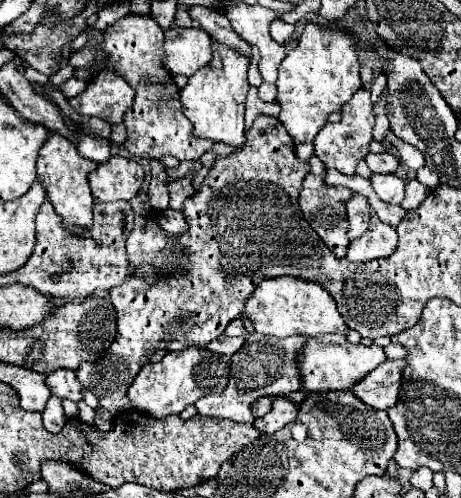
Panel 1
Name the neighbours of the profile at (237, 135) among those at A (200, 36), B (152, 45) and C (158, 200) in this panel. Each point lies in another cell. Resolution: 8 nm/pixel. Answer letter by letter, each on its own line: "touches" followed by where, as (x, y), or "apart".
A: touches (209, 62)
B: touches (191, 122)
C: apart

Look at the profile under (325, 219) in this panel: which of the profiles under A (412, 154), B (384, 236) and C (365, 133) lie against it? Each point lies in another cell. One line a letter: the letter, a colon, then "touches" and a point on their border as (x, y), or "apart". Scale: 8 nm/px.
A: apart
B: touches (347, 248)
C: touches (319, 159)

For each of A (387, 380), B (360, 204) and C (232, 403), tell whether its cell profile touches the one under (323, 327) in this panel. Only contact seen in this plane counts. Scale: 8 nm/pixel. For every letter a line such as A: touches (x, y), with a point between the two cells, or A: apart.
A: apart
B: apart
C: touches (280, 337)

